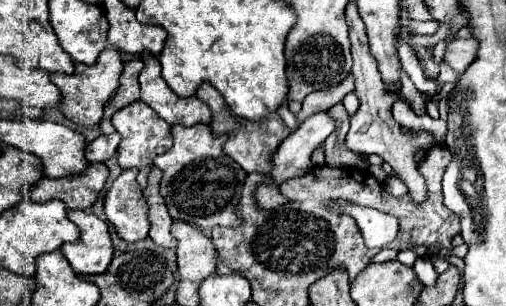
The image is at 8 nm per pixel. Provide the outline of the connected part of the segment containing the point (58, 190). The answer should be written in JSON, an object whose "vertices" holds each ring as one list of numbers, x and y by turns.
{"vertices":[[89,164,89,170,83,172,83,176,63,176,63,180,51,180,43,176,37,184,31,186,29,198,33,202,47,202,47,200,63,200,69,210,85,210,95,200,101,188,105,186,105,180,109,176,109,170,105,164]]}

